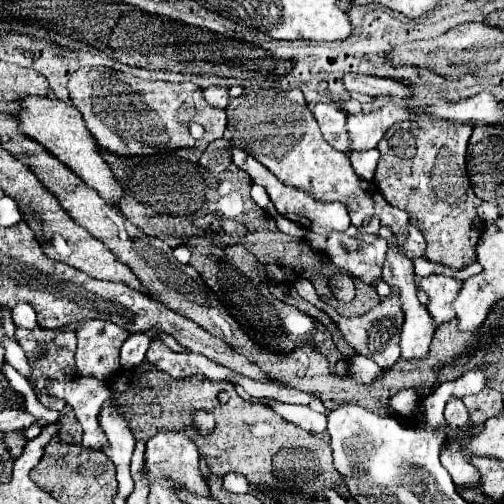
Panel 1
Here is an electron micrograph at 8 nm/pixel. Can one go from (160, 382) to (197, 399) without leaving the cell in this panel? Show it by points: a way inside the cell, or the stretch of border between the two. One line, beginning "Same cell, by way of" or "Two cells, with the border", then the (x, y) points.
Same cell, by way of (180, 386)

